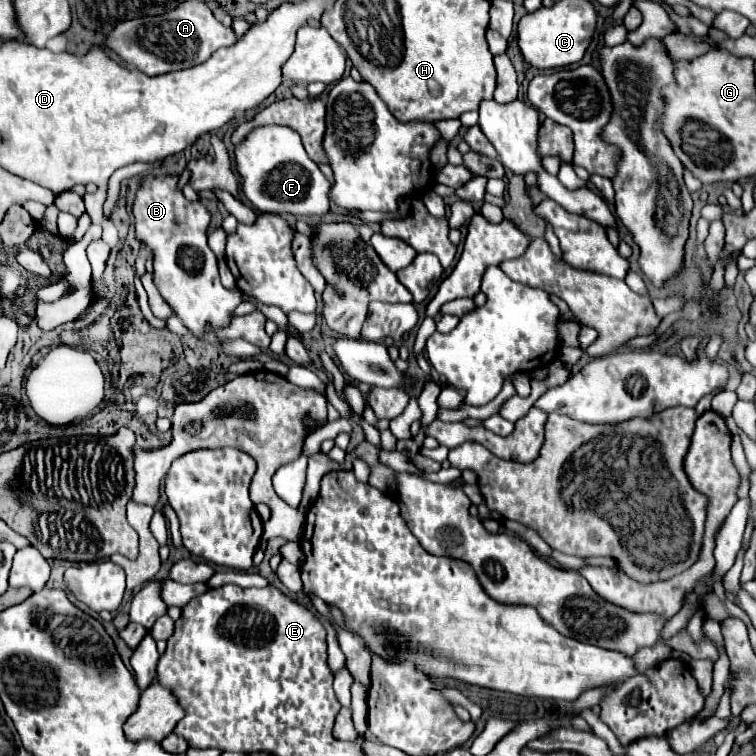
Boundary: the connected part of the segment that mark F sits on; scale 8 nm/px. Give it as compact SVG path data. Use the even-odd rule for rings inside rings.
M279 125L253 129L243 139L243 145L235 147L235 161L243 183L241 191L259 211L291 215L325 215L329 211L331 183L323 177L317 163L307 157L299 133L293 129Z

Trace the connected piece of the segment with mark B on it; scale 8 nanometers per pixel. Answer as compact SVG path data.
M175 175L141 177L133 201L135 239L151 249L153 281L161 297L171 305L173 313L187 325L193 335L203 337L205 323L211 323L211 331L229 323L229 313L241 303L241 291L223 289L215 253L207 245L211 213L203 203L185 199L177 181L179 177Z

